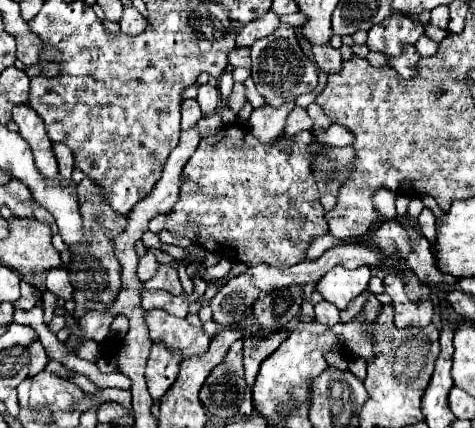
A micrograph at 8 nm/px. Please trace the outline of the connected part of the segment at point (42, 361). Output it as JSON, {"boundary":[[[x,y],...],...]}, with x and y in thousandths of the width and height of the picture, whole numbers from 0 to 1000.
{"boundary":[[[72,792],[55,815],[59,815],[59,839],[63,839],[63,871],[59,871],[59,881],[67,881],[67,876],[84,871],[97,857],[101,834],[97,834],[97,820],[93,820],[84,792]]]}

